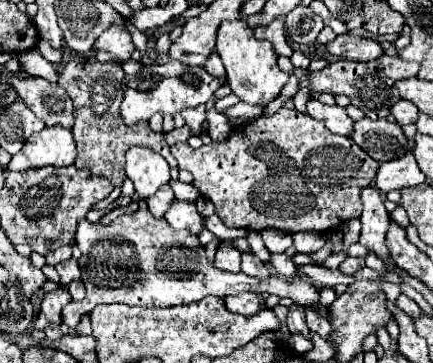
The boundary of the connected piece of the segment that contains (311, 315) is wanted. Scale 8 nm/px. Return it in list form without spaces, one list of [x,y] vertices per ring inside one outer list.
[[[305,310],[305,320],[307,320],[309,330],[321,334],[323,338],[327,338],[327,334],[333,330],[331,322],[323,314],[319,314],[319,310]]]

